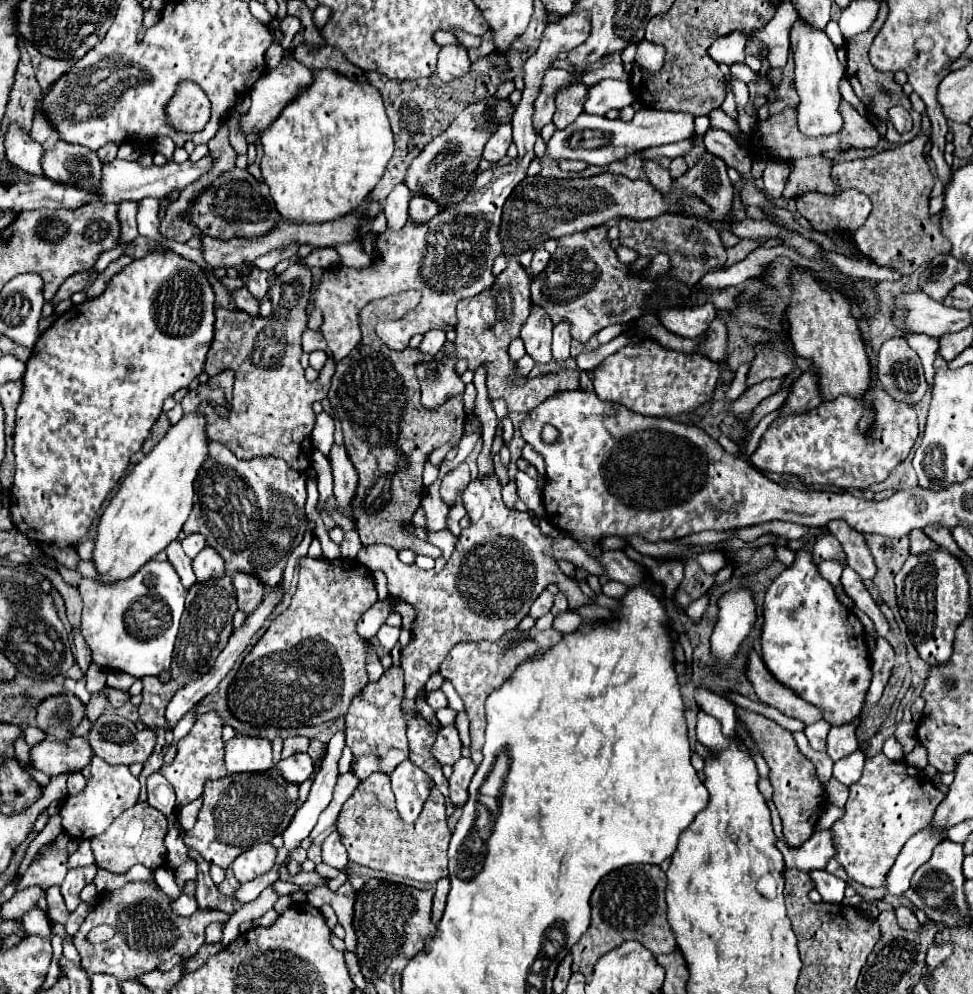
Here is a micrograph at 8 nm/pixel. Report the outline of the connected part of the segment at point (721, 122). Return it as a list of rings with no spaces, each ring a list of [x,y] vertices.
[[[721,108],[712,110],[709,114],[711,127],[723,129],[736,139],[740,128],[736,120],[730,118]]]

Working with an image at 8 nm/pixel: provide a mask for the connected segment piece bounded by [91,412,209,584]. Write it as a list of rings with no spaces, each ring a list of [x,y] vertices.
[[[201,412],[183,416],[179,424],[171,426],[169,432],[159,440],[159,444],[149,452],[123,480],[117,494],[111,498],[109,506],[105,508],[103,516],[97,524],[97,536],[93,546],[91,562],[99,574],[97,582],[101,584],[113,584],[119,580],[131,578],[141,566],[145,566],[149,560],[153,560],[159,552],[163,552],[181,532],[181,526],[185,524],[191,508],[193,508],[193,482],[197,478],[197,470],[207,458],[207,434],[205,434],[205,416]]]

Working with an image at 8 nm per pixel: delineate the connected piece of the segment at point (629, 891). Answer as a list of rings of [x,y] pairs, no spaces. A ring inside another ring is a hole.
[[[651,864],[627,866],[623,870],[609,872],[605,878],[601,878],[591,896],[591,926],[581,936],[581,940],[571,946],[571,970],[581,972],[589,978],[593,974],[597,960],[603,954],[619,948],[627,940],[643,944],[647,950],[651,950],[655,958],[659,954],[673,952],[675,938],[665,920],[665,884],[665,872],[659,866]]]

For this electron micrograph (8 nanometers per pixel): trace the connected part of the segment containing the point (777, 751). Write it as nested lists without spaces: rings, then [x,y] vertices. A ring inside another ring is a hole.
[[[737,708],[735,714],[743,722],[743,726],[747,728],[751,740],[757,744],[757,748],[761,750],[761,754],[769,766],[769,780],[773,786],[773,802],[781,814],[787,814],[787,816],[781,816],[783,836],[791,848],[799,848],[805,840],[809,840],[813,836],[815,824],[817,824],[819,816],[825,812],[825,790],[817,778],[815,766],[811,764],[811,760],[807,760],[799,752],[791,732],[781,728],[775,720],[769,720],[761,714],[749,712],[745,708]]]

